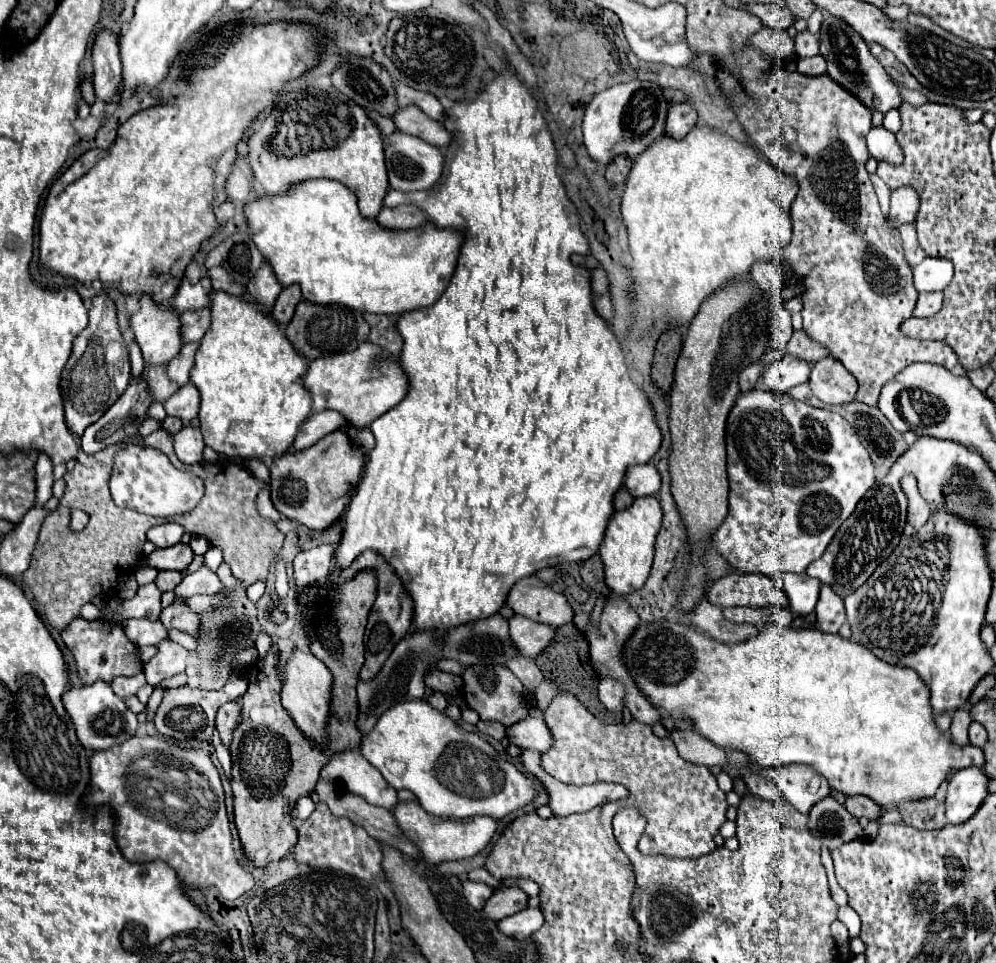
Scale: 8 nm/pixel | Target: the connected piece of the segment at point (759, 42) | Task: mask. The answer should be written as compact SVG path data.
M766 26L756 36L752 36L752 44L760 52L766 50L770 56L778 60L788 60L794 56L794 40L784 30L774 30Z

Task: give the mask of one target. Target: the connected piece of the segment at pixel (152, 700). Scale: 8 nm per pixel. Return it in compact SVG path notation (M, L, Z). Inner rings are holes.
M155 688L147 703L146 722L154 720L156 711L161 703L164 689Z

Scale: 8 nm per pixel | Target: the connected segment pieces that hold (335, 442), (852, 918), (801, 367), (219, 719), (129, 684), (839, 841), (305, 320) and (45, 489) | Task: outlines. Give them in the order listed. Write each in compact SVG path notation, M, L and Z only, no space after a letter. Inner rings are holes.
M342 430L328 434L302 452L276 458L270 466L270 492L276 510L312 530L324 530L344 514L344 508L360 480L364 460L364 454L352 448L348 434Z
M842 906L842 908L838 910L838 919L846 925L848 932L850 932L850 938L859 936L861 921L858 914L856 914L852 908Z
M786 354L784 358L766 368L766 372L762 374L762 382L768 390L788 392L790 388L808 382L808 376L810 376L808 364Z
M232 700L232 702L226 702L216 714L216 730L218 730L220 740L226 746L226 750L230 750L232 734L234 734L236 726L242 722L242 708L240 706L242 706L240 700Z
M140 672L138 676L132 676L132 678L116 678L112 682L112 690L114 694L118 694L118 698L122 700L128 700L130 696L136 696L140 688L146 686L146 676L144 672Z
M832 796L816 802L808 814L810 832L828 848L852 842L852 838L862 838L864 830L844 804L836 802Z
M300 302L292 322L286 326L286 338L302 354L308 362L320 356L334 356L356 350L358 344L366 342L370 334L368 322L362 318L360 310L352 310L346 306L318 306L310 302Z
M40 454L36 460L36 502L34 506L44 506L52 494L52 464L46 454Z

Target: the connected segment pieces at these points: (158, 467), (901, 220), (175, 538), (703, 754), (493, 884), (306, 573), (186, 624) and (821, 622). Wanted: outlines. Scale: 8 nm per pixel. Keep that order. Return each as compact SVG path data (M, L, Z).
M128 446L116 456L116 470L110 480L110 492L120 508L136 510L148 516L174 516L190 512L204 494L204 482L172 466L166 454L144 446Z
M900 188L900 190L892 192L888 220L894 226L914 222L916 212L918 212L918 196L916 196L916 192L912 188Z
M172 522L148 530L148 540L150 540L152 544L156 544L158 548L174 546L174 544L180 542L182 536L184 536L184 528L182 528L180 524L172 524Z
M678 732L678 742L674 742L680 758L700 764L706 768L712 766L724 766L726 764L726 752L720 746L714 746L712 742L704 740L696 732Z
M484 867L471 871L468 874L468 879L475 882L483 882L493 889L496 889L502 883L502 880L492 876Z
M314 546L310 550L304 550L294 560L294 578L298 592L306 586L312 586L314 582L324 582L334 558L332 546Z
M174 598L174 604L162 610L160 622L162 622L162 626L164 626L166 630L180 628L180 630L192 632L194 626L196 626L196 630L198 630L200 616L194 614L194 612L190 612L190 610L184 606L184 598Z
M822 584L820 600L816 604L816 628L822 632L838 634L844 622L846 622L844 600L838 594L834 594L834 590L830 590L828 584Z

